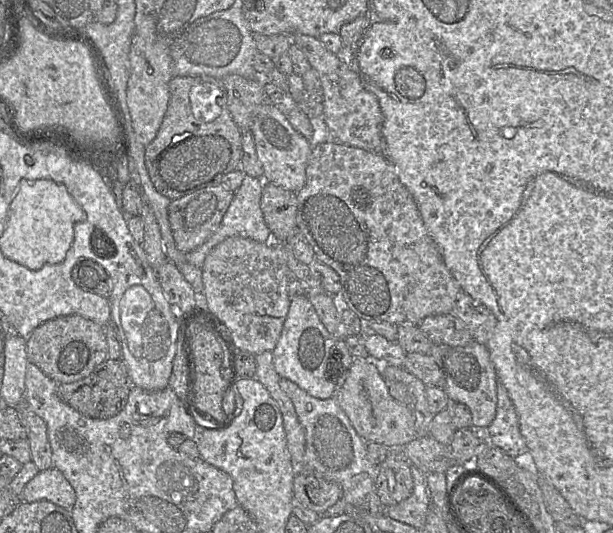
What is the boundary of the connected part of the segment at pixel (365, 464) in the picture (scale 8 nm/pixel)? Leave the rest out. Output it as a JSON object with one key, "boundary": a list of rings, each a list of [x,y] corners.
{"boundary":[[[280,378],[279,385],[281,389],[288,395],[288,397],[291,399],[298,420],[301,423],[301,425],[304,428],[304,433],[305,433],[305,453],[304,453],[304,458],[303,458],[303,468],[297,468],[297,469],[310,469],[313,470],[315,475],[320,475],[326,480],[329,481],[334,481],[338,483],[341,488],[342,488],[342,500],[346,504],[350,504],[354,506],[355,508],[364,508],[365,510],[368,509],[368,495],[371,491],[374,491],[374,484],[375,484],[375,479],[377,477],[378,471],[379,471],[379,465],[374,464],[367,455],[366,451],[366,444],[368,442],[365,442],[356,432],[354,427],[352,426],[348,416],[345,414],[345,412],[342,410],[342,408],[338,405],[337,401],[335,398],[328,398],[328,399],[319,399],[315,398],[311,395],[309,395],[306,391],[304,391],[302,388],[300,388],[296,383],[290,381],[289,379],[286,378]]]}

